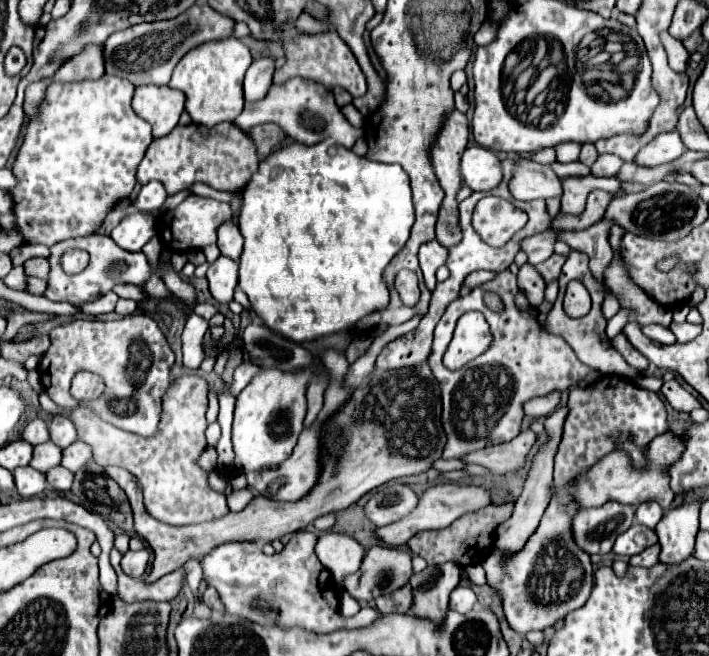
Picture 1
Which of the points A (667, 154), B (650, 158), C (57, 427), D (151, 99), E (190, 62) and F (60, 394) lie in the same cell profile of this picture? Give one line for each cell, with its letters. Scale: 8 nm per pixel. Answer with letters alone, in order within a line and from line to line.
A B
C
D
E
F

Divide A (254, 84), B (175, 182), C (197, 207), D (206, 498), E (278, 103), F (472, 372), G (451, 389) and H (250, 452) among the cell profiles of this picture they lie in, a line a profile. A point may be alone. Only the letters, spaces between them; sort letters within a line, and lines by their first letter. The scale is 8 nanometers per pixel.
A
B
C
D
E
F G
H

